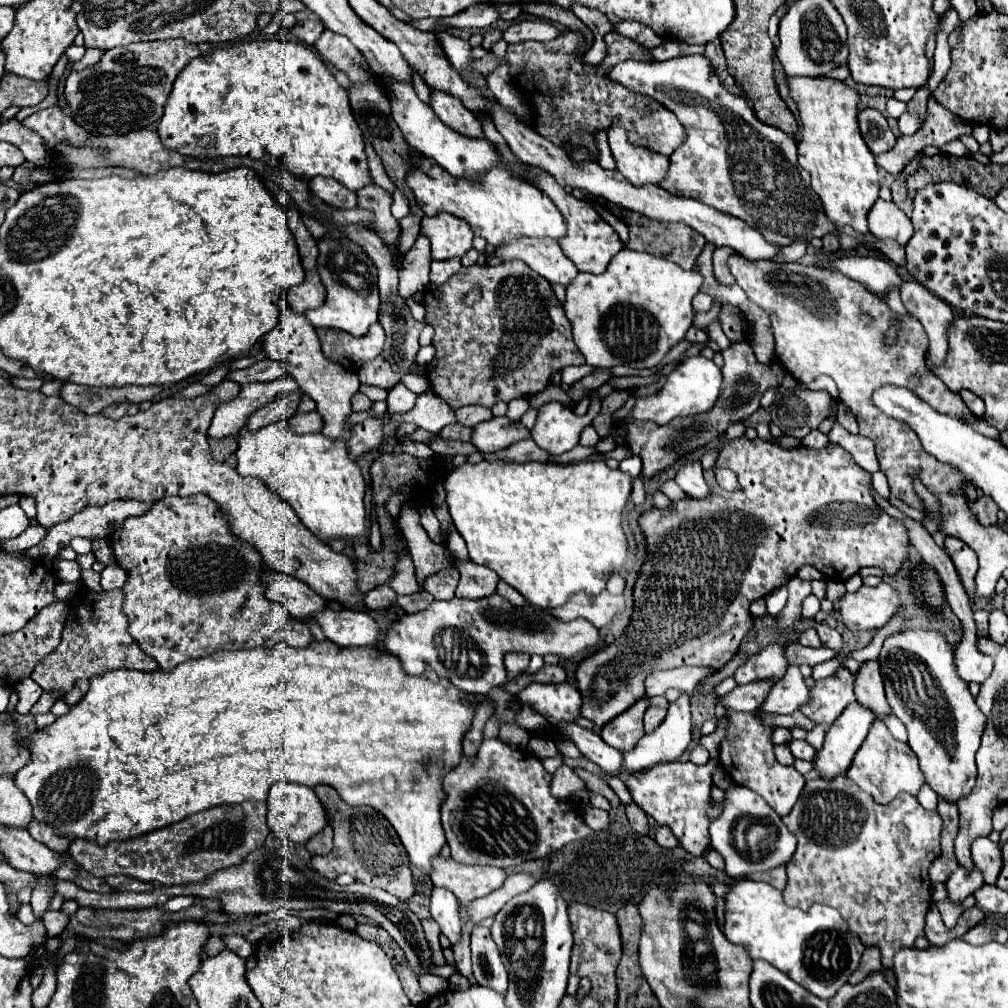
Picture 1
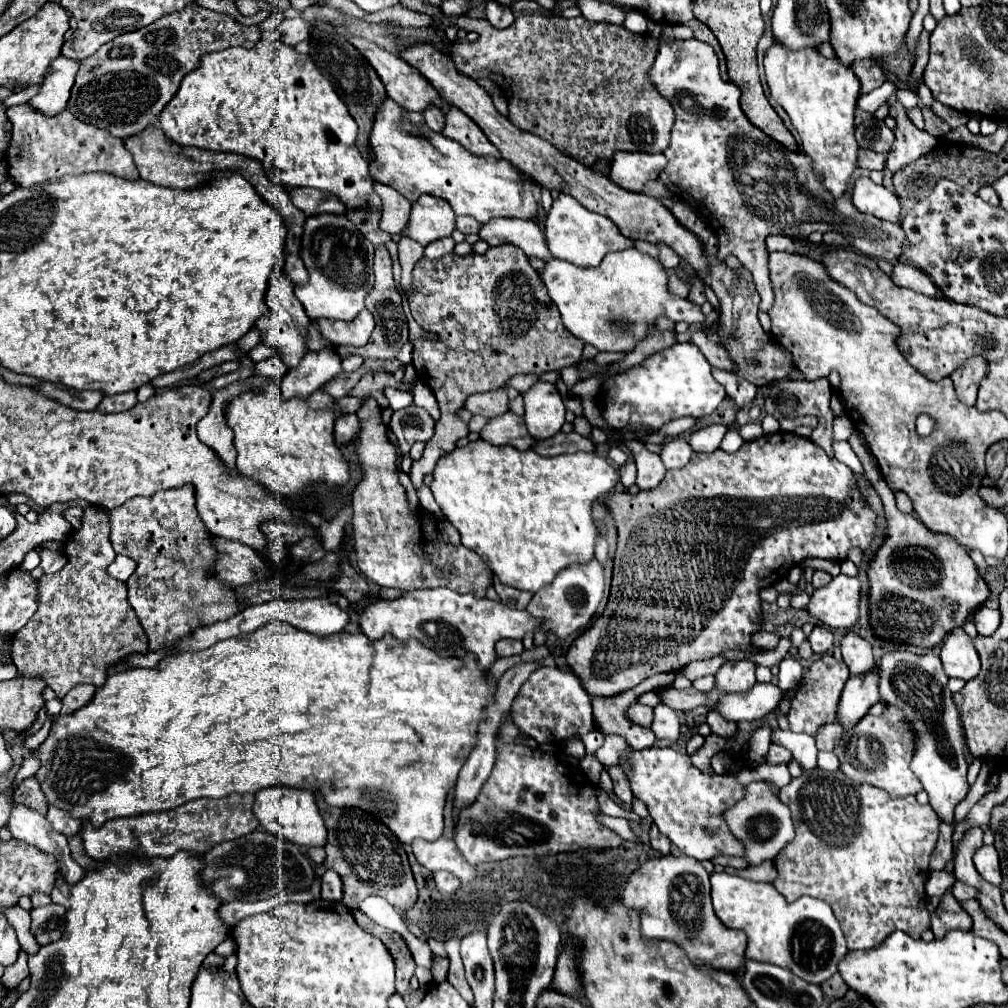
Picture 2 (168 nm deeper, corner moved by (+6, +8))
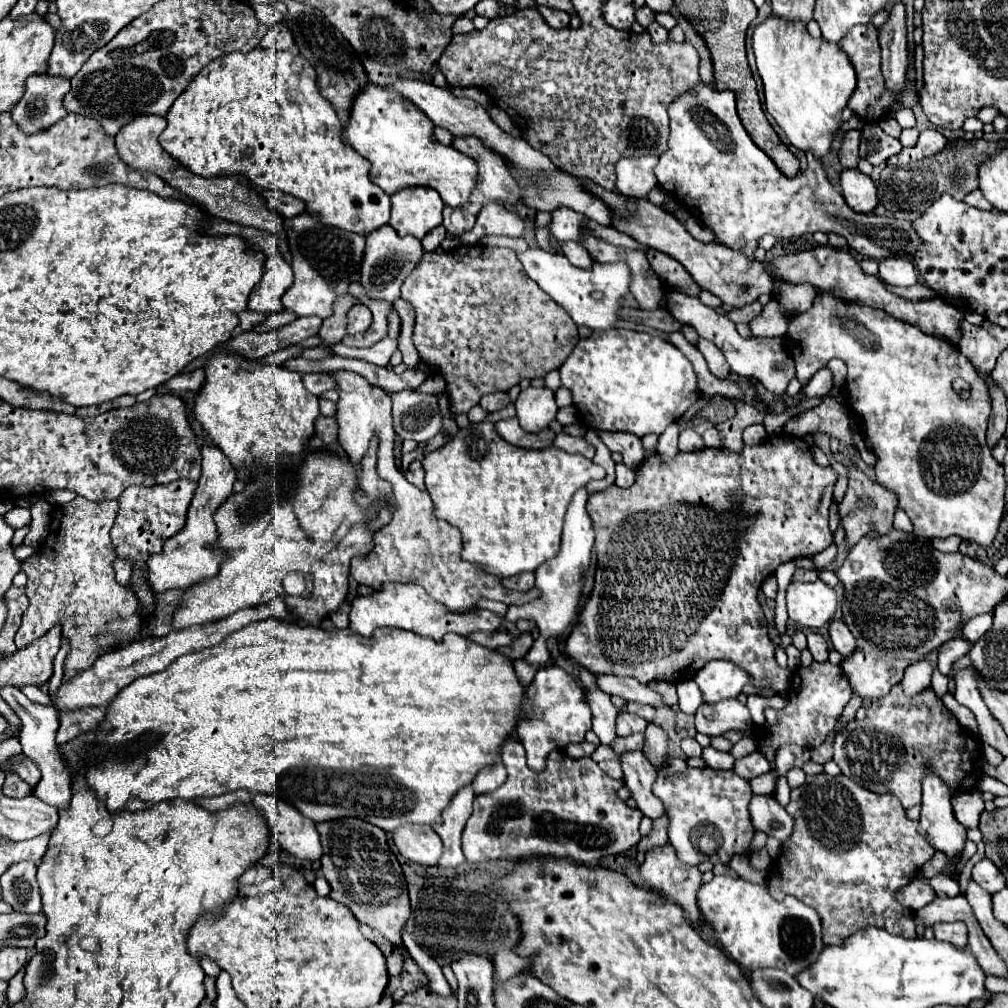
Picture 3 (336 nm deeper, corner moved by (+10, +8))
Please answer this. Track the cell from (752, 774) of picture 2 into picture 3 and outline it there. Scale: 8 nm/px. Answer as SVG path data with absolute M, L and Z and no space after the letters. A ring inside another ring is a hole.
M781 776L779 780L777 780L777 788L775 788L775 798L785 806L787 802L789 802L789 784L787 784L787 778L785 776Z

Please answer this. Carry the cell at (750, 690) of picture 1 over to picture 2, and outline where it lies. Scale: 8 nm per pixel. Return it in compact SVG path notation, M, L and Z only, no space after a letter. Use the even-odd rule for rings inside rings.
M665 688L665 690L659 690L657 692L659 698L661 698L661 704L673 708L673 710L691 710L691 708L697 708L697 706L715 706L723 694L719 690L711 690L709 696L697 692L695 688L687 688L687 690L677 690L677 688Z

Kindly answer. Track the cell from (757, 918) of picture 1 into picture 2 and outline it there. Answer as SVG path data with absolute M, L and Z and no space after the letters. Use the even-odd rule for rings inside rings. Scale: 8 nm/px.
M727 872L711 874L711 898L717 918L727 928L747 934L747 960L777 964L811 984L821 984L837 972L837 964L847 952L837 918L831 908L817 898L801 896L795 902L787 902L773 884L751 882Z

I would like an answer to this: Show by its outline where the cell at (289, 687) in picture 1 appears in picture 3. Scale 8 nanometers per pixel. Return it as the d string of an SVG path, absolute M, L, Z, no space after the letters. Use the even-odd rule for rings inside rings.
M267 618L261 622L253 622L245 626L241 632L229 634L221 644L211 646L207 650L185 654L175 658L163 672L149 674L133 680L109 702L105 710L105 718L93 728L71 742L59 744L57 750L69 766L71 782L77 780L77 766L81 764L85 784L97 794L97 798L105 798L105 808L109 814L115 812L135 812L151 808L163 800L193 800L201 796L219 796L227 792L235 792L239 788L249 790L251 796L259 792L273 794L285 802L291 802L297 810L309 816L313 822L325 822L343 816L357 816L365 822L371 822L385 832L393 832L405 824L431 826L437 824L441 810L449 804L453 794L471 784L475 774L491 766L497 758L497 750L503 740L515 732L517 720L523 716L523 688L515 676L513 664L505 660L499 652L481 648L469 638L449 634L443 642L435 642L431 638L417 636L413 632L397 630L397 628L381 628L371 638L357 636L355 632L339 630L339 628L323 628L299 622L285 622L279 618Z

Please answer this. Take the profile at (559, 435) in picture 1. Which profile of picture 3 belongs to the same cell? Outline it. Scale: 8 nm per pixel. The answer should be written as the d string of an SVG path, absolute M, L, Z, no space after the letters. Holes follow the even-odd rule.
M529 386L527 390L521 390L519 398L515 400L515 408L521 428L533 434L549 428L549 424L555 420L557 414L553 390L545 386L543 388Z

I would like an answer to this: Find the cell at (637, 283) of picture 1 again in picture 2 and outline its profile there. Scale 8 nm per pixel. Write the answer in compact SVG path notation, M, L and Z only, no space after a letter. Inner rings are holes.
M637 248L611 252L597 268L581 268L553 258L545 262L539 276L557 304L565 328L599 352L633 352L637 342L645 338L649 324L655 324L659 316L687 324L705 320L701 306L667 292L667 274L661 262Z

